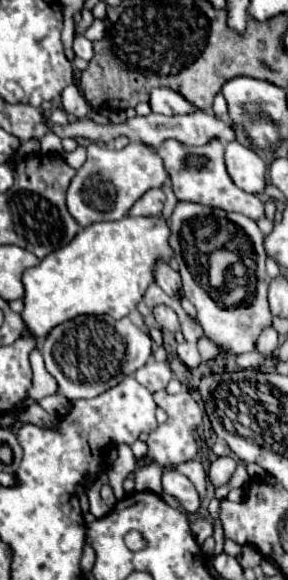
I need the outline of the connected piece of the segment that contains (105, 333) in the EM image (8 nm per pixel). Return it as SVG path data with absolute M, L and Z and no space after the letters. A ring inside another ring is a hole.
M77 316L73 320L67 320L59 326L55 326L41 348L41 354L45 358L47 372L59 382L59 394L63 394L69 400L77 398L95 398L101 392L117 386L125 376L133 374L137 368L141 368L149 356L151 356L151 338L141 328L137 328L129 318L113 320L109 316Z

